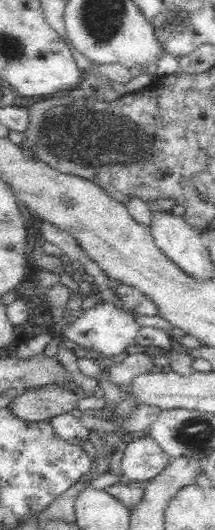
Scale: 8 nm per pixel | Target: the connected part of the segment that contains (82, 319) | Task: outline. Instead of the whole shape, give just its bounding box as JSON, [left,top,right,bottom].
[58,302,141,358]

